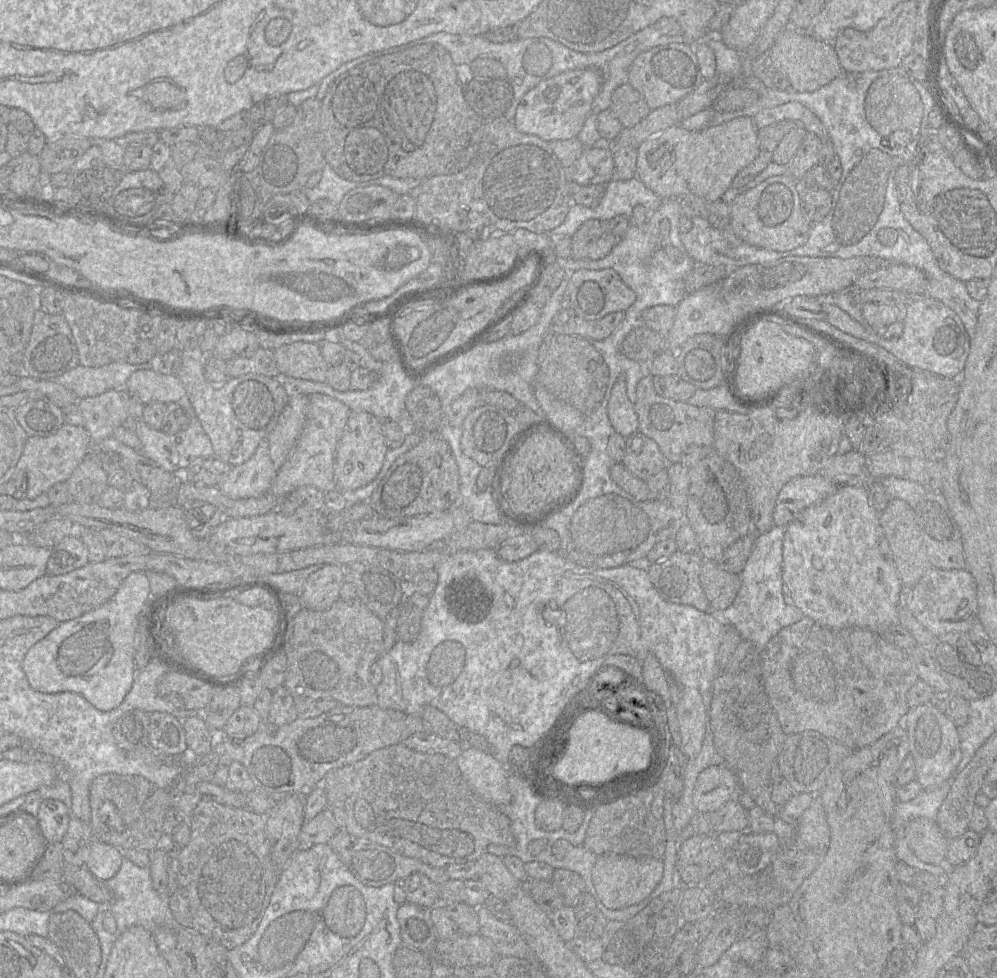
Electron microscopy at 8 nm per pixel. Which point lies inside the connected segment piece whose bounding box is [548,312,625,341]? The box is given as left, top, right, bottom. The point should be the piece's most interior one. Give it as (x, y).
(596, 330)

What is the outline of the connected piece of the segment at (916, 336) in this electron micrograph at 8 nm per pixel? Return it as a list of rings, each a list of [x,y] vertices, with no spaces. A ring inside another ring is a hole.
[[[916,297],[904,307],[904,328],[896,341],[883,338],[881,331],[865,328],[829,299],[823,299],[822,304],[830,324],[856,338],[876,343],[908,367],[926,370],[947,379],[958,379],[963,371],[969,354],[969,336],[959,316],[936,299]]]

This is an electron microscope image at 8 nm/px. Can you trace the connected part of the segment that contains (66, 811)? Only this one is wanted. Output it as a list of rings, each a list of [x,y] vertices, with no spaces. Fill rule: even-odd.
[[[44,799],[37,815],[48,844],[62,842],[71,819],[70,809],[60,800]]]

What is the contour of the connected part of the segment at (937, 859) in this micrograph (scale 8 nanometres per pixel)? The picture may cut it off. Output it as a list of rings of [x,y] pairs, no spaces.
[[[915,818],[905,825],[909,847],[919,860],[928,864],[945,865],[949,839],[934,820]]]

